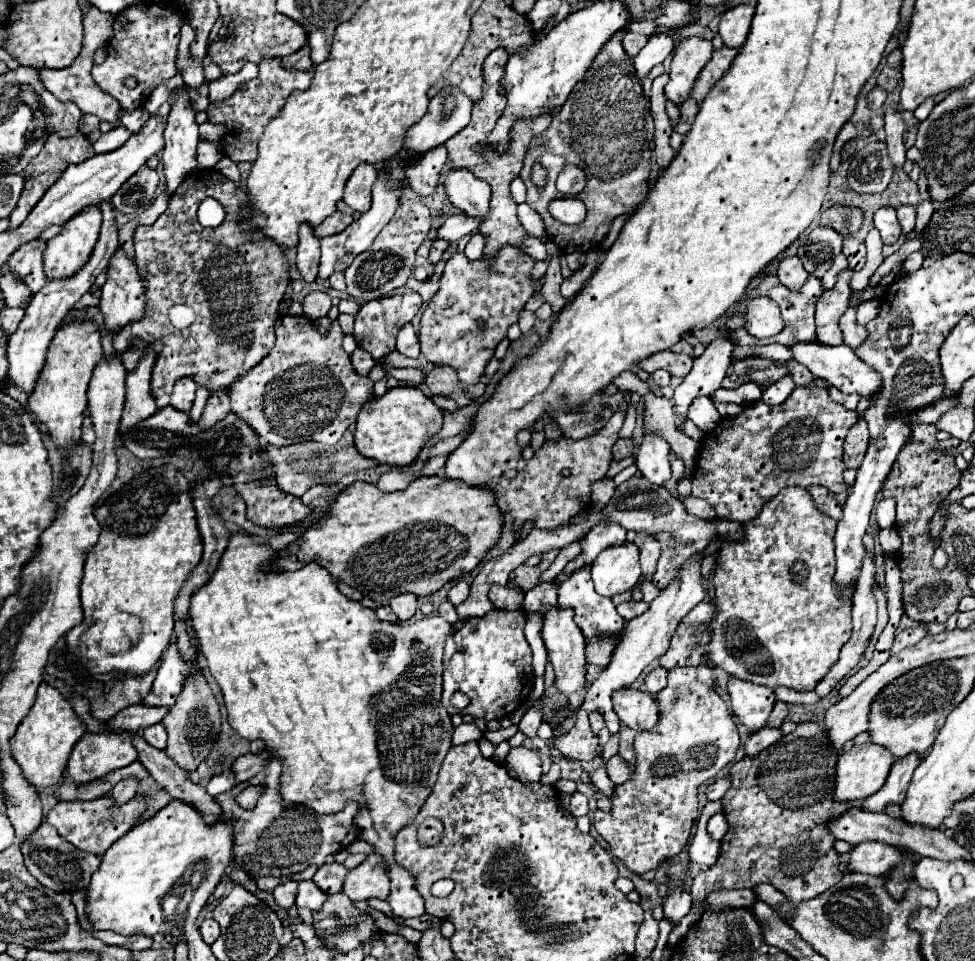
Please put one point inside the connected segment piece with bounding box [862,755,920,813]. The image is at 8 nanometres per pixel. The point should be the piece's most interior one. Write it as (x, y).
(892, 793)

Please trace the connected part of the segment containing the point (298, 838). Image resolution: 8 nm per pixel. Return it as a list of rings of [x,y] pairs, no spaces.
[[[272,759],[270,763],[268,763],[268,767],[264,767],[264,771],[262,773],[258,773],[256,777],[252,777],[248,783],[240,783],[240,785],[236,785],[236,787],[232,787],[230,791],[226,791],[226,793],[220,793],[218,797],[216,797],[216,801],[222,801],[222,809],[224,809],[224,813],[228,815],[228,817],[232,817],[234,819],[234,861],[236,863],[240,863],[242,867],[244,867],[244,871],[256,881],[258,877],[278,877],[278,879],[282,879],[282,877],[290,877],[290,875],[296,875],[296,871],[300,871],[300,869],[294,869],[294,867],[298,867],[298,865],[302,865],[302,867],[306,867],[306,865],[324,865],[324,859],[328,857],[328,855],[334,855],[334,853],[338,853],[338,851],[342,851],[342,849],[346,849],[350,843],[354,843],[356,839],[358,839],[358,835],[360,835],[360,829],[354,825],[354,817],[356,817],[356,813],[360,811],[360,805],[356,803],[356,801],[348,801],[346,805],[344,805],[344,809],[342,811],[338,811],[338,813],[332,813],[332,815],[320,815],[320,813],[316,813],[316,811],[312,811],[312,809],[308,809],[308,807],[302,807],[302,805],[286,805],[284,801],[282,801],[282,797],[278,795],[278,787],[272,787],[272,783],[268,783],[270,787],[266,787],[266,791],[262,793],[262,797],[258,799],[258,803],[256,803],[256,807],[254,809],[242,809],[238,803],[236,803],[236,795],[246,787],[246,785],[258,785],[258,783],[262,783],[262,777],[266,779],[274,779],[274,777],[280,777],[280,773],[282,773],[282,761],[280,759]]]

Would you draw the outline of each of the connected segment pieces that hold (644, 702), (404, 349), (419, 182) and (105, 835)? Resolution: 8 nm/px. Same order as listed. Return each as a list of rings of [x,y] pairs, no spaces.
[[[624,687],[612,695],[612,701],[620,721],[634,731],[650,731],[658,723],[658,703],[644,691]]]
[[[406,323],[400,331],[398,331],[398,343],[396,349],[400,353],[404,353],[406,357],[418,357],[420,349],[418,349],[418,339],[416,339],[416,331],[412,327],[412,323]]]
[[[438,147],[438,149],[428,151],[428,155],[420,157],[412,167],[406,167],[408,185],[414,189],[414,193],[418,197],[434,195],[434,191],[438,187],[440,173],[442,173],[446,161],[448,161],[446,149]]]
[[[104,795],[100,799],[92,799],[92,801],[58,801],[48,811],[46,823],[56,827],[58,833],[64,839],[68,839],[74,847],[102,857],[114,841],[118,841],[128,829],[134,827],[134,821],[144,811],[144,803],[138,799],[128,801],[122,809],[116,809],[116,811],[112,811],[110,807],[112,807],[112,801],[108,801],[108,795]]]

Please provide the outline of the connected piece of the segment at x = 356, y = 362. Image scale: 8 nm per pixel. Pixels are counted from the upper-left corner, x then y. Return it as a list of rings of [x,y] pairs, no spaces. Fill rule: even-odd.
[[[360,347],[354,349],[354,353],[350,355],[350,359],[352,359],[352,365],[354,365],[356,373],[360,373],[360,375],[368,375],[368,371],[376,365],[376,361],[368,355],[368,351],[364,351]]]

